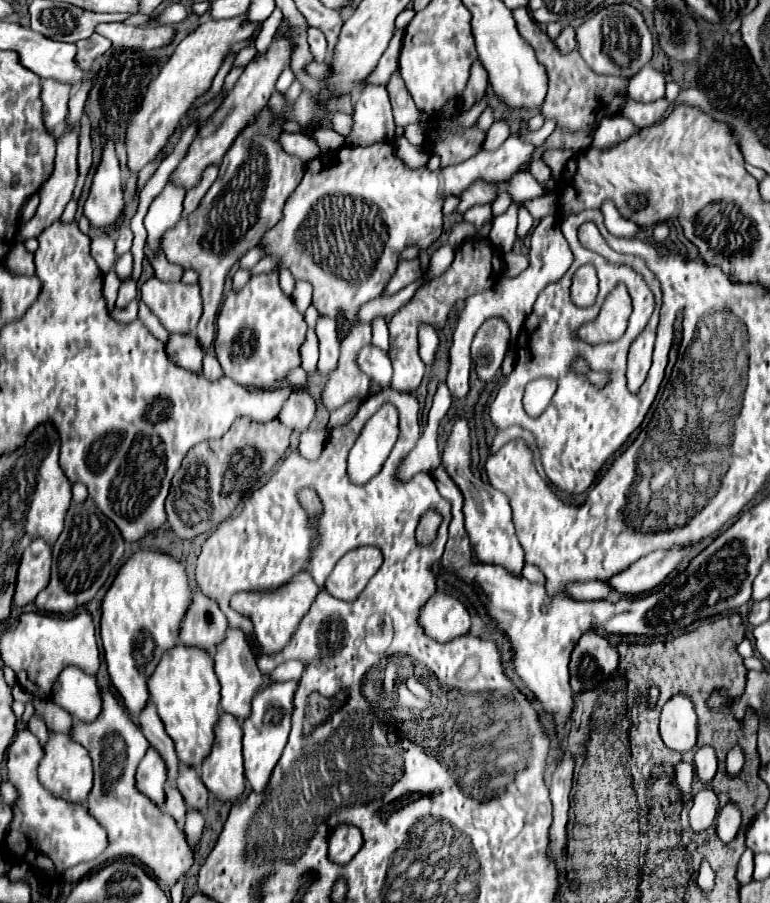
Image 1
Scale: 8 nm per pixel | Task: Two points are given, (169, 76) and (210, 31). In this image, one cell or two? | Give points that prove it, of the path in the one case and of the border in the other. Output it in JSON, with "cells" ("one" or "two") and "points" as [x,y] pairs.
{"cells":"one","points":[[188,52]]}

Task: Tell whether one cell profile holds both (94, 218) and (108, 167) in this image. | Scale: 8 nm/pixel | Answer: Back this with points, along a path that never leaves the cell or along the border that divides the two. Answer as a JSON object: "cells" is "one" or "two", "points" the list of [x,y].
{"cells":"one","points":[[105,193]]}

